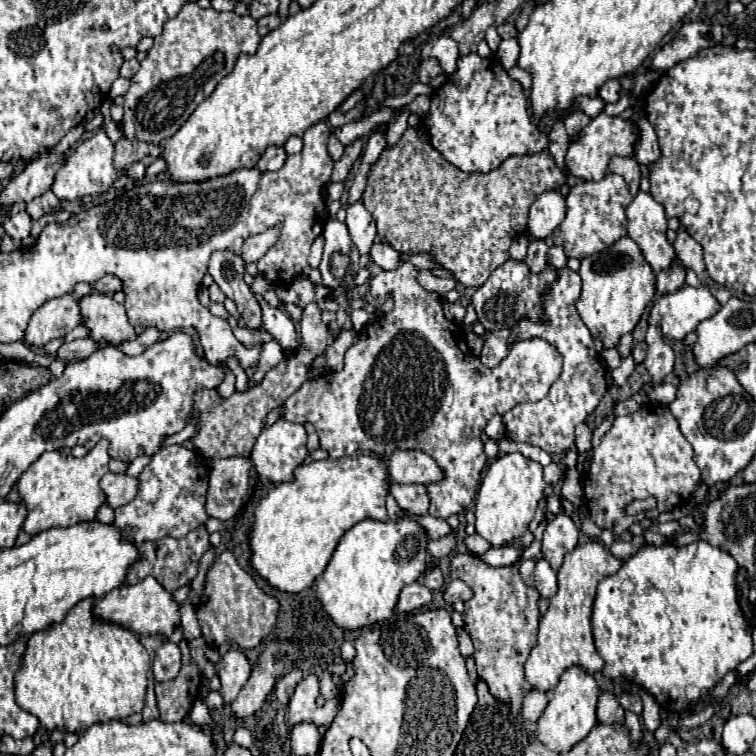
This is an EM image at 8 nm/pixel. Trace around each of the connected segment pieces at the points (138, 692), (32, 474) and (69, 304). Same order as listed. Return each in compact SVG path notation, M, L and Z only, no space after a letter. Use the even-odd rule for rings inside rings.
M93 597L77 603L61 623L53 623L43 631L35 631L27 639L21 667L15 673L17 705L35 715L41 727L47 731L63 727L67 733L81 733L95 723L125 719L143 709L151 657L133 631L117 623L97 619L93 613L93 603Z
M99 441L93 451L77 459L73 455L63 455L61 451L43 453L37 463L19 477L17 489L27 507L27 519L23 521L23 531L37 535L47 527L69 527L81 521L91 521L97 515L97 509L103 505L103 491L99 491L99 479L109 471L109 443Z
M73 295L57 297L47 303L43 303L31 317L27 329L25 329L25 345L39 349L47 341L63 337L73 327L81 325L81 311L79 303Z

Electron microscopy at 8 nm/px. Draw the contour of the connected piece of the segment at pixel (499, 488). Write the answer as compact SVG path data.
M509 453L503 457L497 457L495 463L487 469L487 475L481 483L481 489L477 493L475 501L475 529L477 533L491 543L491 547L501 549L507 547L511 541L519 539L537 509L537 503L545 495L545 479L543 479L543 467L531 459L525 459L521 453Z

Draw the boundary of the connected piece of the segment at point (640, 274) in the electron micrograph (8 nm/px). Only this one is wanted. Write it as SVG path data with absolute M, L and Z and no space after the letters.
M621 237L601 253L581 259L581 295L575 301L577 313L589 327L595 339L603 341L605 349L617 347L625 333L631 333L639 323L645 307L655 297L655 273L645 261L641 249L631 237Z

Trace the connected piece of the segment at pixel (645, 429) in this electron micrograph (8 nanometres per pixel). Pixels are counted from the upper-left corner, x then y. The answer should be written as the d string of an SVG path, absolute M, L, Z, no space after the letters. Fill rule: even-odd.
M645 405L639 411L615 417L611 429L603 435L585 473L585 501L589 517L599 529L609 529L615 535L627 531L639 517L627 517L625 505L633 499L655 497L657 507L651 509L651 519L663 511L671 511L697 489L701 481L699 467L693 461L693 447L683 437L679 423L667 407Z

